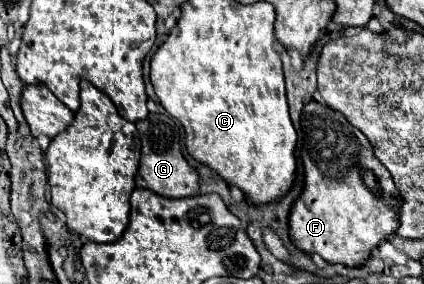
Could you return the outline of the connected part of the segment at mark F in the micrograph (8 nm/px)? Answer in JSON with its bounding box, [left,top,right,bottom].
[290,100,400,266]

